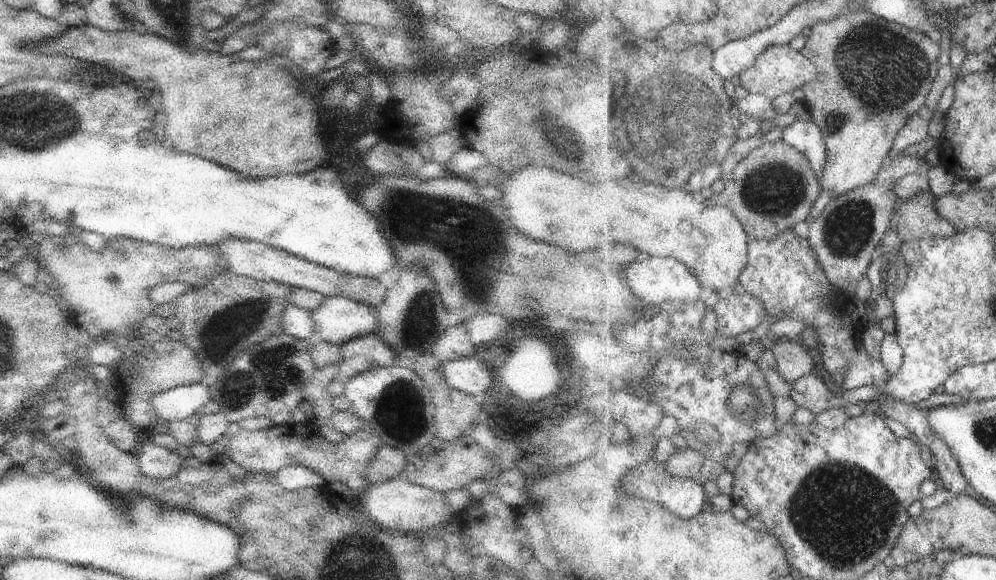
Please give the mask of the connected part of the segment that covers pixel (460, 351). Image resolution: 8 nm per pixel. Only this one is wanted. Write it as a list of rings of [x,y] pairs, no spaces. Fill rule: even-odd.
[[[450,325],[440,336],[435,352],[442,364],[448,360],[472,357],[476,348],[464,325]]]

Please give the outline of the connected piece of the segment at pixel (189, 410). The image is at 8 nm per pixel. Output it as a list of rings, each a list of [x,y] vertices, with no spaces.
[[[204,384],[180,385],[152,398],[152,408],[159,423],[187,419],[210,402],[210,390]]]

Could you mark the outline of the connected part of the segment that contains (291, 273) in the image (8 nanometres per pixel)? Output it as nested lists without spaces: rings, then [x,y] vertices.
[[[226,238],[217,246],[221,249],[221,256],[227,262],[227,267],[237,275],[253,278],[258,281],[274,281],[286,286],[300,287],[322,294],[322,296],[346,297],[370,308],[377,308],[384,302],[387,289],[381,279],[367,276],[354,276],[348,272],[340,272],[336,268],[328,268],[310,260],[290,254],[281,248],[268,246],[261,242],[242,240],[241,238]]]

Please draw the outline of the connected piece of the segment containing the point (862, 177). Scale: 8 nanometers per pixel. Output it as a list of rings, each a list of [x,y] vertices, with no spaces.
[[[846,12],[844,16],[841,15],[833,20],[821,21],[819,24],[816,24],[813,27],[812,37],[801,52],[809,60],[812,60],[819,70],[819,78],[807,84],[803,90],[805,91],[805,100],[810,109],[808,116],[813,118],[823,128],[824,138],[826,139],[826,144],[828,144],[828,166],[826,166],[824,174],[820,176],[824,188],[834,192],[834,196],[842,196],[852,192],[852,190],[859,186],[876,182],[880,170],[889,163],[888,158],[892,148],[894,148],[899,132],[908,124],[912,116],[916,116],[926,106],[926,99],[930,96],[930,92],[932,92],[932,88],[934,88],[934,84],[938,80],[938,74],[940,74],[943,66],[940,63],[940,54],[942,54],[940,40],[933,35],[928,36],[928,34],[924,34],[922,30],[914,30],[903,24],[884,20],[884,18],[880,18],[871,12]]]

